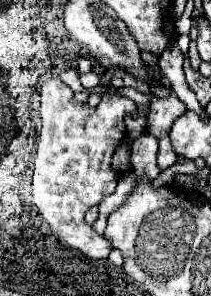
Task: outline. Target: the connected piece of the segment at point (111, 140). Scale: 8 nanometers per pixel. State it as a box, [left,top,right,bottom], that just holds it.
[33,79,135,259]

